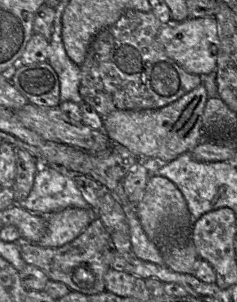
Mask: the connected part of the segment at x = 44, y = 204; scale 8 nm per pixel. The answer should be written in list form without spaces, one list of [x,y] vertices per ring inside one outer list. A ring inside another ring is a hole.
[[[39,166],[29,195],[18,204],[40,215],[49,215],[68,207],[90,208],[75,181],[49,166]]]

